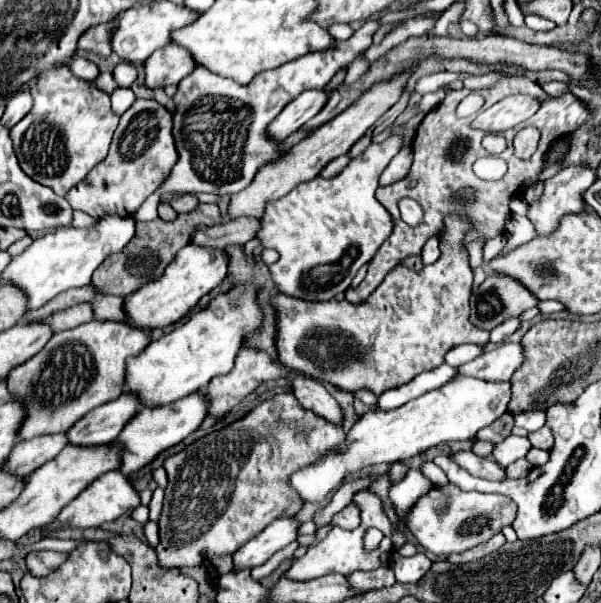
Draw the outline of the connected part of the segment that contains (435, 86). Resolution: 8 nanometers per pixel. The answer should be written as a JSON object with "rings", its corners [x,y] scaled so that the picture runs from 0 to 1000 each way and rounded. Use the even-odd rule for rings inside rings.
{"rings":[[[730,119],[730,123],[717,123],[717,126],[707,126],[694,136],[691,143],[691,153],[697,156],[710,156],[710,153],[727,153],[734,143],[754,136],[754,133],[764,133],[764,123],[757,119]]]}

